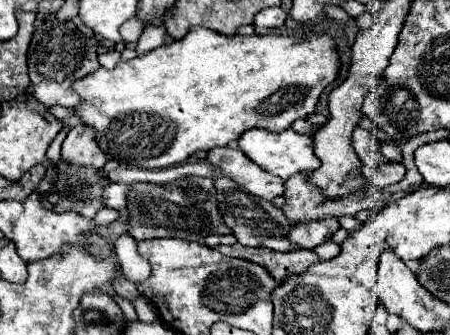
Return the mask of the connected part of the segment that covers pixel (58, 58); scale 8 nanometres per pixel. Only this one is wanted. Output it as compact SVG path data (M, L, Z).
M51 19L39 25L33 33L31 45L29 45L29 79L35 91L35 97L45 105L63 105L63 107L77 107L81 103L81 97L71 89L71 85L77 79L87 77L89 73L95 73L99 69L97 63L97 47L99 41L95 37L85 37L71 21L59 21Z

